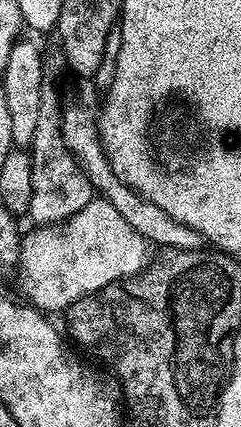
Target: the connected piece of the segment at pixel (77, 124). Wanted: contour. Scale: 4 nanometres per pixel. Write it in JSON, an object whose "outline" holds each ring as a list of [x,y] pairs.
{"outline":[[[72,103],[65,104],[62,109],[61,131],[63,141],[67,149],[72,154],[72,158],[79,164],[80,168],[87,175],[93,190],[101,197],[112,203],[112,206],[120,212],[126,223],[136,229],[149,244],[158,247],[182,248],[187,251],[201,250],[206,243],[200,231],[190,229],[189,226],[182,225],[174,221],[173,218],[148,199],[143,199],[132,187],[125,185],[123,181],[114,173],[110,166],[107,155],[104,151],[103,143],[100,140],[99,124],[95,114],[84,105]]]}

